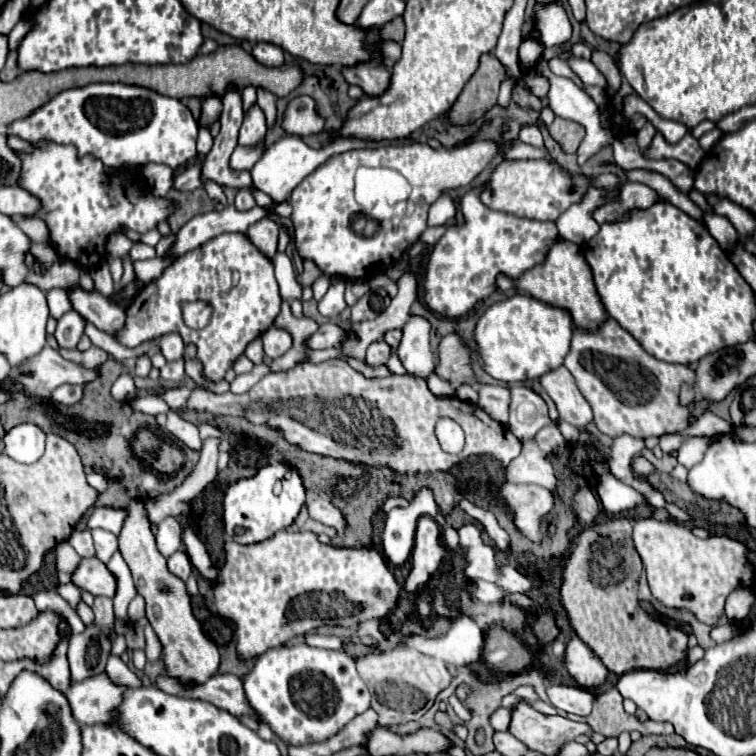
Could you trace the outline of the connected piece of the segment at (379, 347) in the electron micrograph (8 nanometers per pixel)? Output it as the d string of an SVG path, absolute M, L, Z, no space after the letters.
M376 341L368 347L368 355L366 355L366 363L372 365L372 367L378 367L378 365L386 365L388 357L390 357L392 349L388 347L388 343L384 341Z

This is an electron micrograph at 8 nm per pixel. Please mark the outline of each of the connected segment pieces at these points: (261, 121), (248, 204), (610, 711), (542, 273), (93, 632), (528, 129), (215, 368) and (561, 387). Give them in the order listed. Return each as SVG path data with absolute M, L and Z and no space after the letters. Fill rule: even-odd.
M254 105L254 107L244 115L244 123L242 123L242 129L240 129L238 145L254 147L254 145L258 145L264 137L266 137L266 117L264 117L262 109Z
M238 189L236 199L234 199L234 207L236 207L238 211L248 211L248 209L252 209L254 205L256 205L256 201L254 201L252 193L250 193L248 189Z
M614 687L610 693L602 693L594 701L594 709L588 717L572 717L576 721L584 721L592 727L592 731L602 733L604 737L618 737L620 733L628 731L640 731L642 735L670 735L672 725L668 723L656 723L656 721L646 721L640 723L634 715L628 715L622 707L622 695Z
M558 239L552 245L552 249L542 265L526 271L520 279L512 279L500 274L496 279L496 285L502 291L520 287L526 293L530 293L534 299L538 299L546 305L566 309L572 317L574 327L582 329L582 331L596 331L608 319L608 313L606 313L606 309L600 301L600 295L596 291L596 285L594 285L592 269L584 257L584 249L566 239Z
M96 597L92 611L96 615L96 621L92 627L86 627L84 633L80 635L72 635L68 641L68 663L70 663L70 677L72 681L84 681L88 677L100 675L104 673L106 661L110 657L110 647L112 641L116 637L114 631L110 631L110 627L114 625L114 611L112 611L112 599L110 597Z
M526 125L522 127L520 131L520 141L532 145L532 147L544 147L544 141L542 141L542 133L536 125Z
M222 233L200 245L192 253L178 257L160 279L148 283L128 305L126 325L118 341L126 347L138 347L168 333L178 333L188 345L196 345L196 359L202 363L206 381L218 383L226 371L244 353L246 345L260 337L280 313L280 293L274 279L272 261L262 255L244 233ZM184 301L208 301L212 307L210 323L204 329L190 329L182 321L180 305Z
M564 365L550 373L544 373L540 377L540 385L556 403L562 421L572 423L576 427L586 427L592 423L592 409L578 391L572 373Z

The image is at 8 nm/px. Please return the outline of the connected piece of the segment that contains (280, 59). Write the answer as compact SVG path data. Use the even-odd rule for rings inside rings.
M256 43L252 55L258 63L266 67L280 67L284 65L284 51L274 43Z

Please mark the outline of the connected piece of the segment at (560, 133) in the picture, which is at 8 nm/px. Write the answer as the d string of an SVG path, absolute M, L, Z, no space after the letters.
M554 119L554 123L550 125L550 135L556 143L560 143L560 147L566 153L576 153L582 137L584 137L584 127L580 123L574 121L566 121L566 119Z

